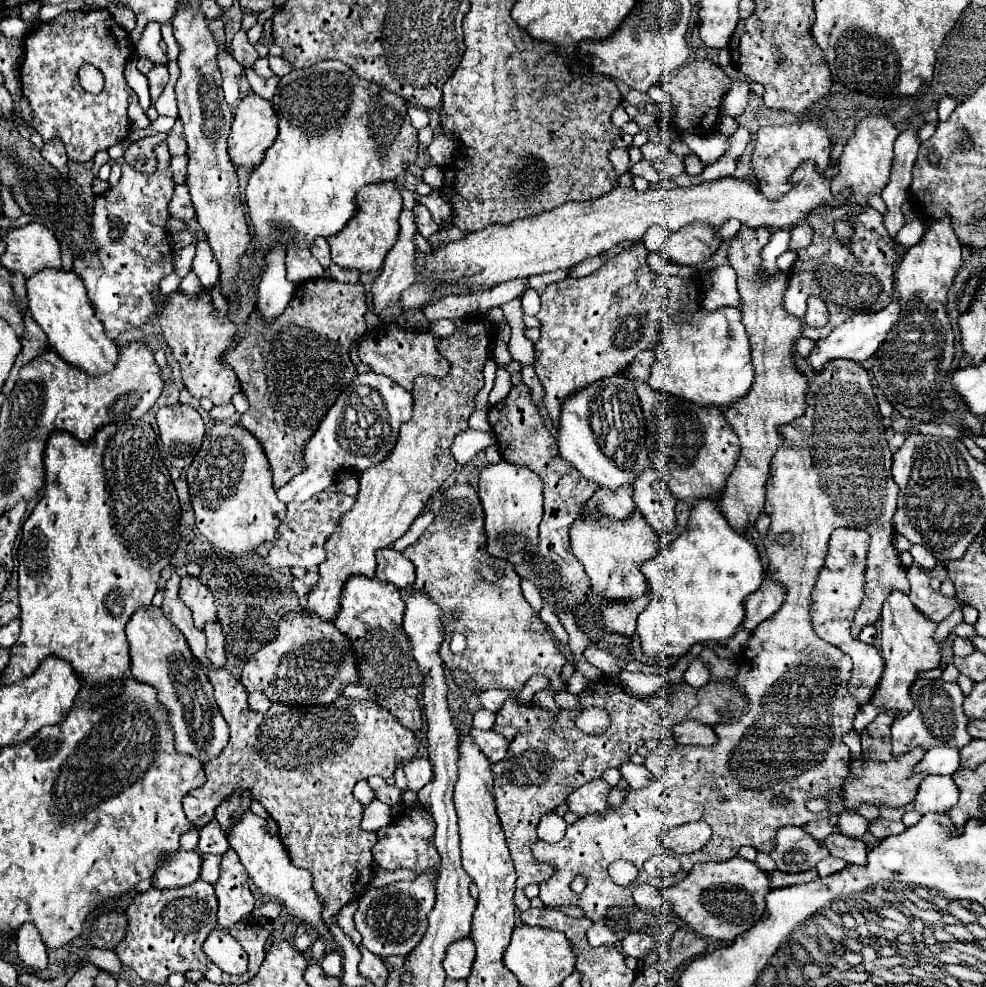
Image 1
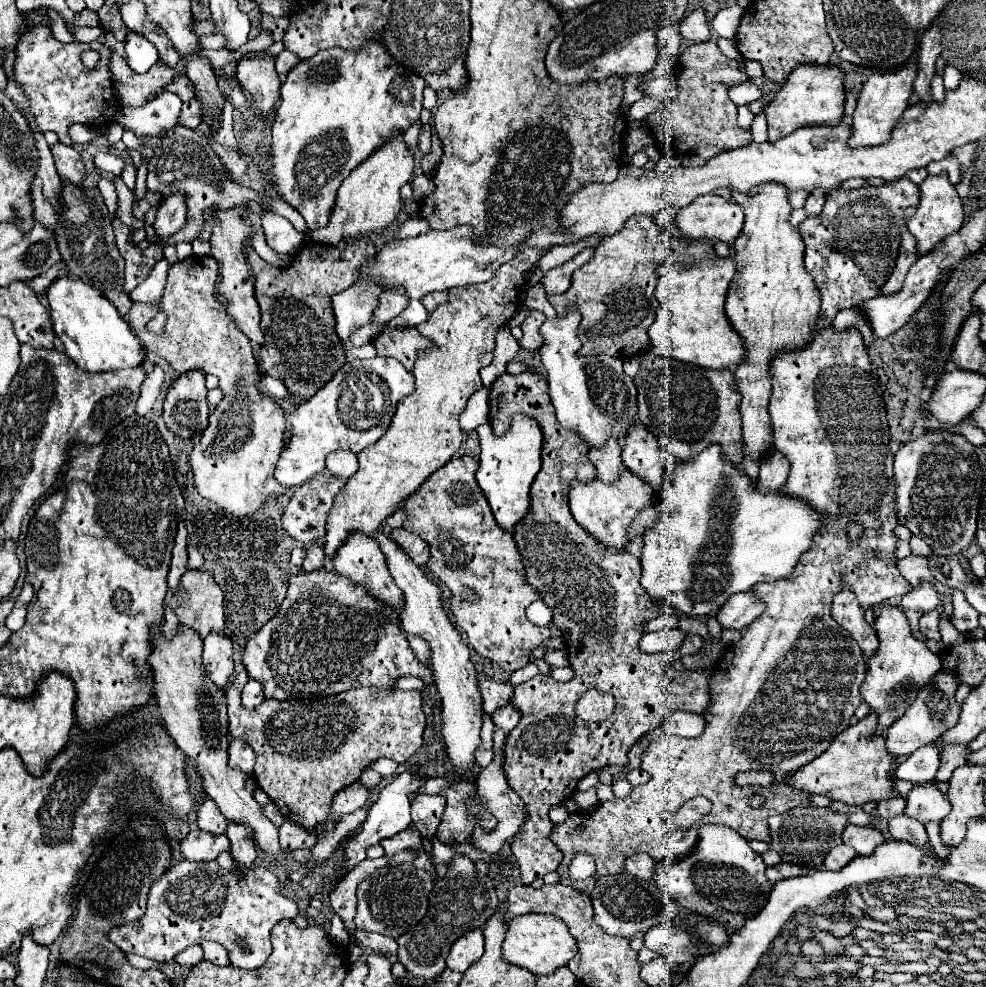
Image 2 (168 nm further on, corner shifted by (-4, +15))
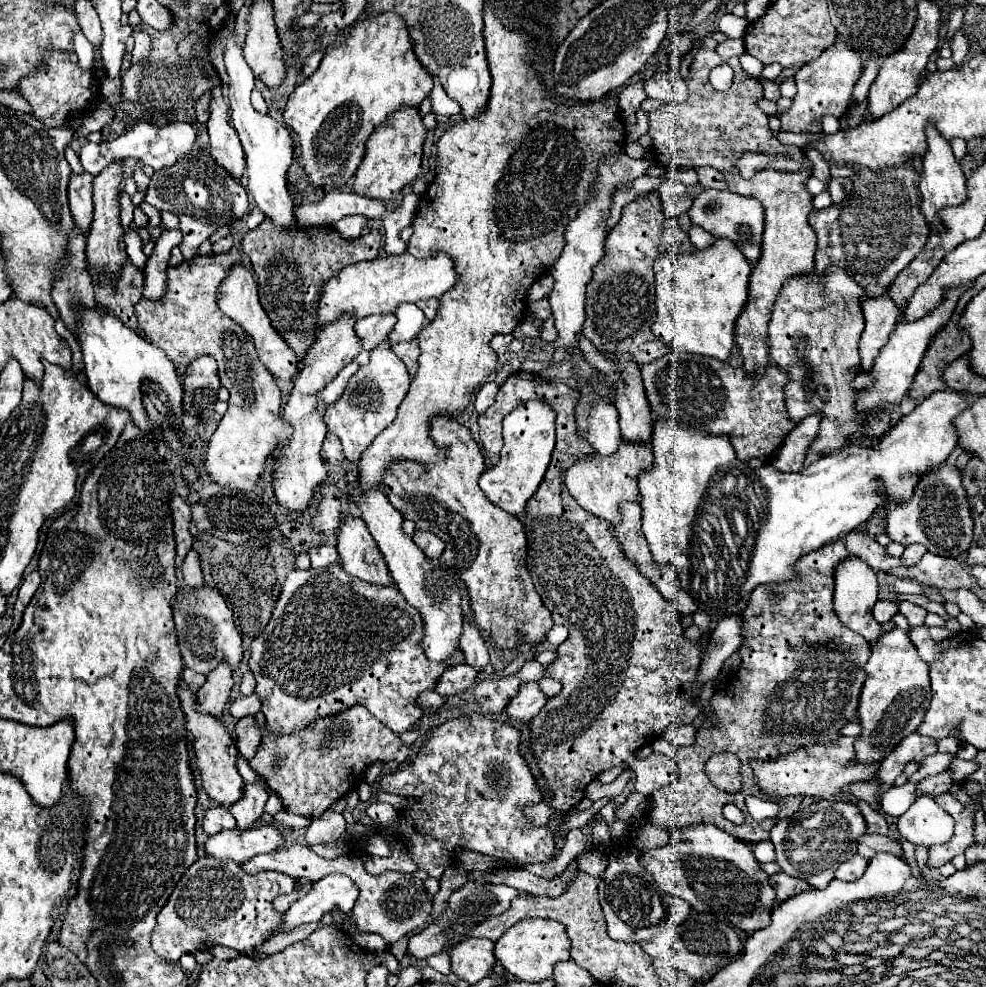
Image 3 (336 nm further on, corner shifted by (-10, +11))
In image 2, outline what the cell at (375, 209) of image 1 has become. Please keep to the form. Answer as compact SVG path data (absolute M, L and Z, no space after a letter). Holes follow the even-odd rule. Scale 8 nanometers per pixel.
M397 132L381 148L377 148L371 158L359 164L359 168L355 168L351 176L347 176L347 180L339 186L331 222L327 224L327 228L307 232L307 240L335 246L341 240L353 240L363 232L381 232L383 228L387 228L403 208L399 188L413 178L413 166L413 154L405 144L403 134Z

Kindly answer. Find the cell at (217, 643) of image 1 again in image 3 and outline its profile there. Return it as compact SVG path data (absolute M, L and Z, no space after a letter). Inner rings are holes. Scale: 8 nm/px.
M221 662L207 674L205 684L197 692L199 710L211 716L221 716L223 706L229 700L231 688L233 688L233 668L229 668L227 662Z

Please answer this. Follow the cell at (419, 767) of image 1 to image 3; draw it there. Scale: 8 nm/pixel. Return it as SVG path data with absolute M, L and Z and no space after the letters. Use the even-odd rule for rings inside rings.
M329 874L317 880L309 894L291 904L291 908L285 912L285 924L279 932L305 922L319 922L327 912L337 910L341 914L349 914L355 906L357 896L359 890L349 876Z

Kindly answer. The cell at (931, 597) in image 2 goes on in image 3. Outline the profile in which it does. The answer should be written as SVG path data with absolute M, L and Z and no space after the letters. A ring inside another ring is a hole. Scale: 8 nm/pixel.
M901 602L901 614L909 620L911 628L915 628L915 626L923 626L927 610L917 606L917 604L913 604L913 602Z

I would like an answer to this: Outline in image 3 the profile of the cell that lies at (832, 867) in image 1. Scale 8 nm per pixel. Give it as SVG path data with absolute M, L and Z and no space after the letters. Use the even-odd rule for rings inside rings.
M855 854L855 856L851 856L849 860L845 860L845 862L837 868L835 878L837 878L837 880L843 880L843 882L853 882L853 880L861 878L861 874L865 872L865 868L867 868L867 860L865 860L863 856Z

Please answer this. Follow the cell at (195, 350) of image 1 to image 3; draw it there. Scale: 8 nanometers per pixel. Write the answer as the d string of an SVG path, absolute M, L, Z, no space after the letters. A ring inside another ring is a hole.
M233 248L225 254L193 256L191 260L183 260L175 268L167 268L165 296L161 300L155 300L155 302L141 298L135 306L135 316L139 320L139 328L143 330L143 336L147 340L151 340L155 346L159 346L173 364L189 366L195 358L205 356L205 354L213 356L217 360L221 384L229 390L231 398L228 400L226 413L207 444L203 466L205 466L205 472L207 472L211 482L215 480L217 486L245 492L245 500L249 500L249 496L261 496L261 492L263 492L261 482L263 482L263 474L267 474L267 464L275 462L275 450L289 442L289 436L293 434L293 430L287 422L283 422L281 390L279 390L275 378L269 376L269 370L261 364L257 350L253 346L253 338L239 324L235 324L231 318L223 316L221 310L217 308L217 302L215 302L215 294L217 294L219 284L225 280L227 270L239 260L241 260L241 256Z

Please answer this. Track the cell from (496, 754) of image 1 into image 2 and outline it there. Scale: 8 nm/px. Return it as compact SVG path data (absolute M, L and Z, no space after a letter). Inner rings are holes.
M507 704L507 706L493 712L495 726L503 728L505 732L511 732L519 724L519 718L521 718L521 712L513 704Z

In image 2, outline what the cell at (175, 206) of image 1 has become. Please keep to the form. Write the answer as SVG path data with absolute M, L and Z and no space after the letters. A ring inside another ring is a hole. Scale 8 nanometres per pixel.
M177 192L175 196L161 202L161 206L157 210L157 218L153 224L157 238L173 236L185 224L185 218L187 218L187 210L185 210L183 198Z

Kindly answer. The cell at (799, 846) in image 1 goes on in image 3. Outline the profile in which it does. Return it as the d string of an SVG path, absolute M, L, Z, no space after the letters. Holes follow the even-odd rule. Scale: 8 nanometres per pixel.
M819 800L789 818L779 820L771 828L771 842L775 846L777 864L789 876L807 880L813 888L825 888L837 866L857 852L857 838L865 834L865 820L859 808L851 802Z

